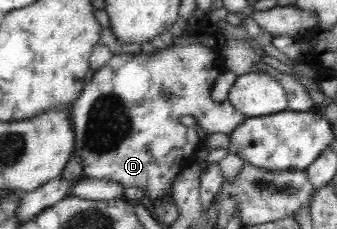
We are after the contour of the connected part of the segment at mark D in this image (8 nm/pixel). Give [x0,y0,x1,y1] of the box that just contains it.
[71,43,247,207]

